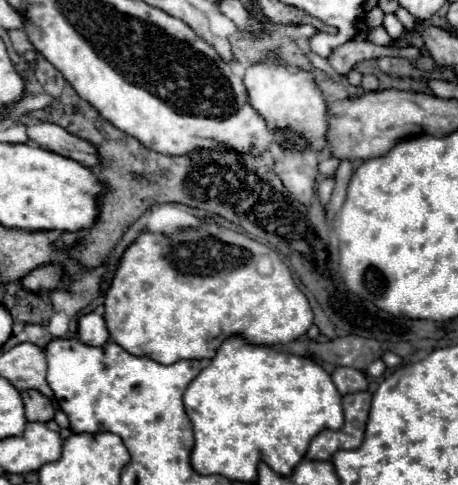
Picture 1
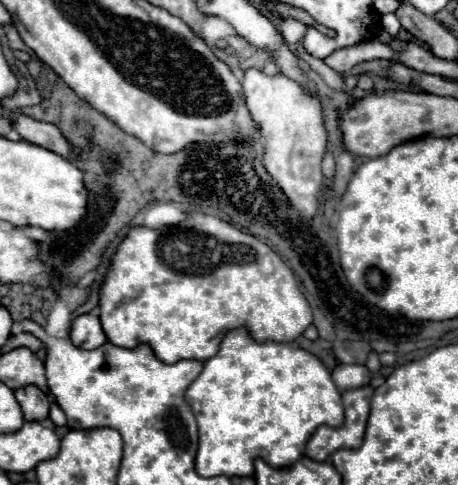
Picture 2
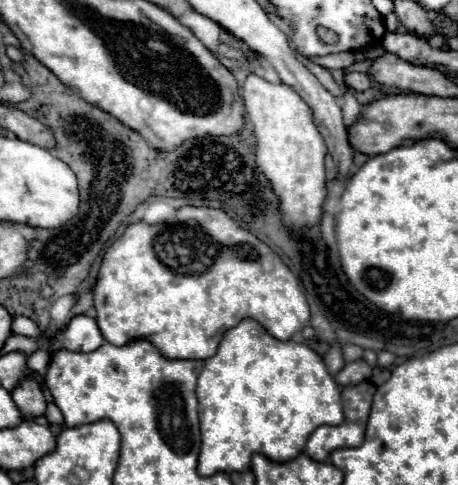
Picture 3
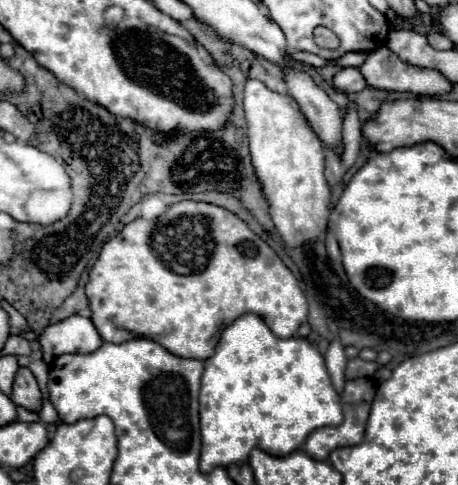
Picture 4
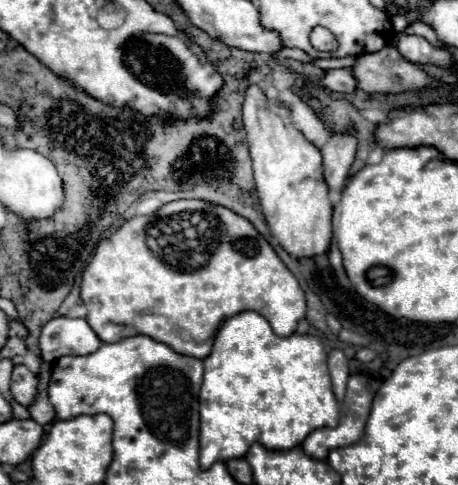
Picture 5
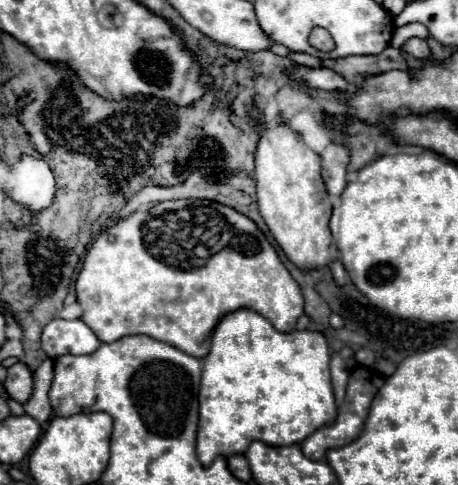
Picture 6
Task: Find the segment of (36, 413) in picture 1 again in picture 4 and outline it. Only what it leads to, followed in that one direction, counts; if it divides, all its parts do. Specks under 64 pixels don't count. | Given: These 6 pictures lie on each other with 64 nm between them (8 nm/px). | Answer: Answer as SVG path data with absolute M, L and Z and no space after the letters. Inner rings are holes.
M20 368L16 372L16 378L14 378L14 388L12 388L12 402L18 404L18 406L24 406L26 410L40 410L40 400L42 400L42 394L40 394L40 388L38 388L38 382L34 378L34 374L30 372L30 368Z

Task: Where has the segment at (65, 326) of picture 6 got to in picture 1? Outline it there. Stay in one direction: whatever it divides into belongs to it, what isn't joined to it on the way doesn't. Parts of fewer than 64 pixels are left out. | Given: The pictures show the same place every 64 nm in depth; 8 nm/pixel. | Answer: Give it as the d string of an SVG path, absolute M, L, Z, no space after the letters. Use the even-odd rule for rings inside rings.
M96 312L84 314L78 320L76 336L86 346L102 346L110 338L110 334L106 330L106 324L104 324L104 318L100 314L96 314Z

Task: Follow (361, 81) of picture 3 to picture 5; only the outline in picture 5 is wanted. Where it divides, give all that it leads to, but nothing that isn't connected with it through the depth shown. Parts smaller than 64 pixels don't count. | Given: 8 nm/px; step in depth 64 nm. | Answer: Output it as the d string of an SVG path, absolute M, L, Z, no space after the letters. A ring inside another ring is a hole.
M350 68L342 70L328 70L320 78L320 86L332 92L354 92L356 90L356 78L352 76Z

